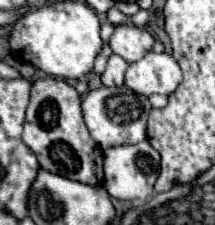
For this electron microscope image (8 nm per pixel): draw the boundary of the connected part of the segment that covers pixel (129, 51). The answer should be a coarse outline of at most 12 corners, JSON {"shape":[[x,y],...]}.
{"shape":[[118,25],[110,47],[128,63],[154,47],[154,37],[134,25]]}

